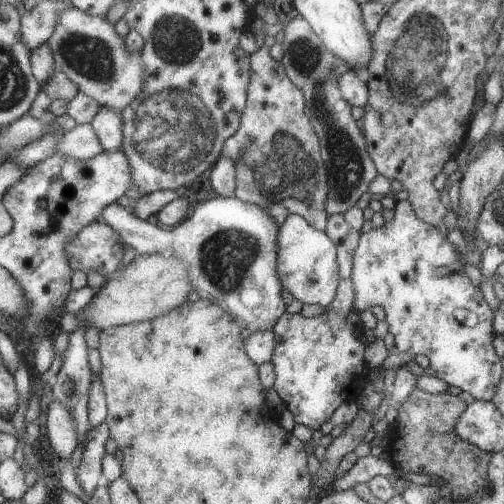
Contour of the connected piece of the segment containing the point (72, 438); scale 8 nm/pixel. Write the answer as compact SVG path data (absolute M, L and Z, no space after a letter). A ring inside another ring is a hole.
M54 399L49 402L49 410L46 413L45 426L49 445L55 451L60 462L70 459L73 450L78 446L71 414Z

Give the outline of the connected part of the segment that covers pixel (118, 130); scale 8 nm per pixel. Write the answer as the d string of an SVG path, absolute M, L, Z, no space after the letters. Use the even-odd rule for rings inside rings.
M108 107L99 108L89 123L103 151L115 151L122 144L122 127L119 112Z

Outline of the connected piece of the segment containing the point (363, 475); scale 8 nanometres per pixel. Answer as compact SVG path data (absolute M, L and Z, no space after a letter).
M371 455L357 457L349 471L335 479L331 486L336 492L341 492L352 489L358 483L368 484L375 476L387 477L390 474L396 474L396 469L389 461Z

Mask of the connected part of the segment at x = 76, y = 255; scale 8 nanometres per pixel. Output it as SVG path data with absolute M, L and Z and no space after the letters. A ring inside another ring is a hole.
M99 219L79 230L79 233L75 234L75 237L71 238L68 244L65 244L64 252L68 257L67 263L72 272L75 270L87 272L89 268L92 268L105 279L117 273L119 270L118 266L121 264L121 258L124 254L121 245L116 241L115 232Z

